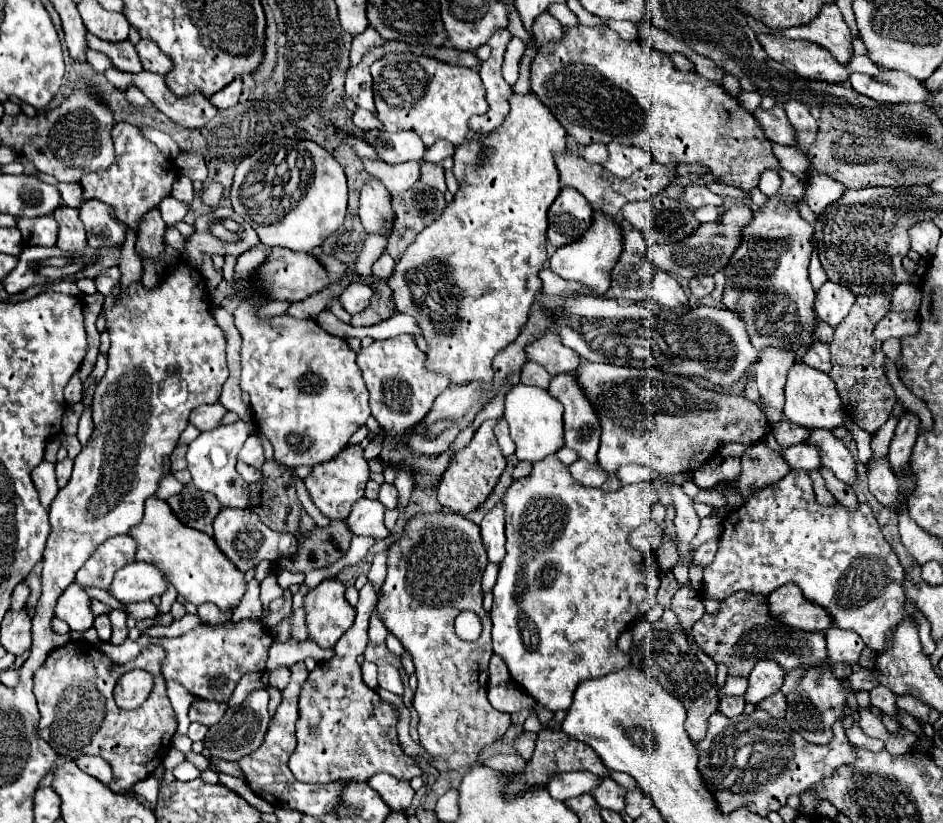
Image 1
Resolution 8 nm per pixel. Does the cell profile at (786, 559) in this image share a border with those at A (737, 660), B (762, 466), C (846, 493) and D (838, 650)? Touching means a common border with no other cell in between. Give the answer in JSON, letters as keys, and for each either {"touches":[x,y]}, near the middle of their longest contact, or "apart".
{"A":{"touches":[745,591]},"B":{"touches":[766,485]},"C":{"touches":[848,508]},"D":{"touches":[853,631]}}

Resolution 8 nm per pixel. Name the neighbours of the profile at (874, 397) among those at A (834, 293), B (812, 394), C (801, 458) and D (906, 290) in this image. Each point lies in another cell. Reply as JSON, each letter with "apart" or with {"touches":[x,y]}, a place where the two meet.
{"A":{"touches":[847,312]},"B":{"touches":[837,392]},"C":"apart","D":{"touches":[890,302]}}

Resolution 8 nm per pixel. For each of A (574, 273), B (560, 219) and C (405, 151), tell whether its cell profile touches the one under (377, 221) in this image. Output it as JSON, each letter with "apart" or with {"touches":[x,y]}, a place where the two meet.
{"A":"apart","B":"apart","C":"apart"}

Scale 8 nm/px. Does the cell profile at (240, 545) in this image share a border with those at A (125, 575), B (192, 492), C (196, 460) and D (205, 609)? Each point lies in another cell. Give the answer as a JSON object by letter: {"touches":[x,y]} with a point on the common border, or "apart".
{"A":"apart","B":{"touches":[213,521]},"C":{"touches":[233,507]},"D":"apart"}

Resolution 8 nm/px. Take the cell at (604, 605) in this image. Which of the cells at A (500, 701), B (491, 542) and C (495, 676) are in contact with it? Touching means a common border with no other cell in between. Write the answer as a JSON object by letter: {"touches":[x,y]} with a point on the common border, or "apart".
{"A":{"touches":[524,691]},"B":{"touches":[504,534]},"C":{"touches":[505,665]}}

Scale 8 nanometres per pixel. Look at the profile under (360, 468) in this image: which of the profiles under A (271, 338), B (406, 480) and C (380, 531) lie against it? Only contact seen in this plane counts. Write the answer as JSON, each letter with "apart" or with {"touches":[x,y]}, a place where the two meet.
{"A":{"touches":[331,459]},"B":"apart","C":{"touches":[351,507]}}

